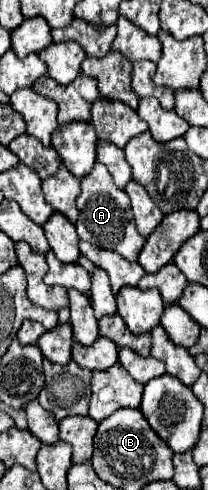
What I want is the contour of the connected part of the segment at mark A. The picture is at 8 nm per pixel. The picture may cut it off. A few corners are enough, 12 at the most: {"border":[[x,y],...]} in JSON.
{"border":[[95,163],[77,197],[79,239],[135,261],[145,239],[127,193]]}

